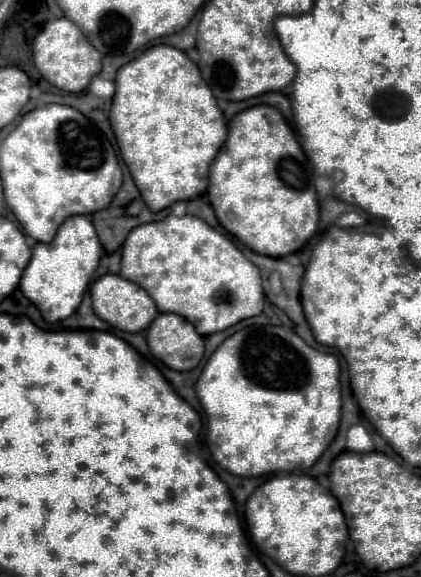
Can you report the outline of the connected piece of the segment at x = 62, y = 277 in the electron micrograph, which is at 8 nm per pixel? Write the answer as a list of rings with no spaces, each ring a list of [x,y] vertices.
[[[76,215],[60,227],[52,243],[36,243],[32,249],[32,259],[28,267],[24,269],[24,275],[20,279],[22,293],[40,309],[42,317],[48,323],[62,321],[70,317],[76,307],[82,301],[84,291],[88,289],[92,275],[98,267],[102,253],[102,245],[98,241],[98,235],[94,231],[94,225],[90,217]]]

